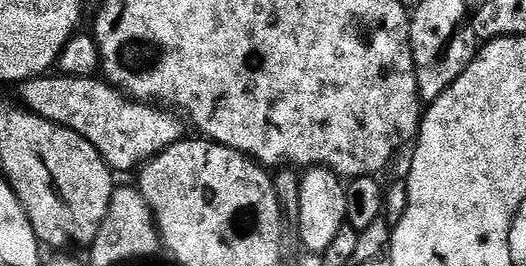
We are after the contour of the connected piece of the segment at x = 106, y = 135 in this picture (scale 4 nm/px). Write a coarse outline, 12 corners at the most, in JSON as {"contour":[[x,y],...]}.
{"contour":[[103,79],[18,82],[23,108],[89,139],[116,174],[185,137]]}

